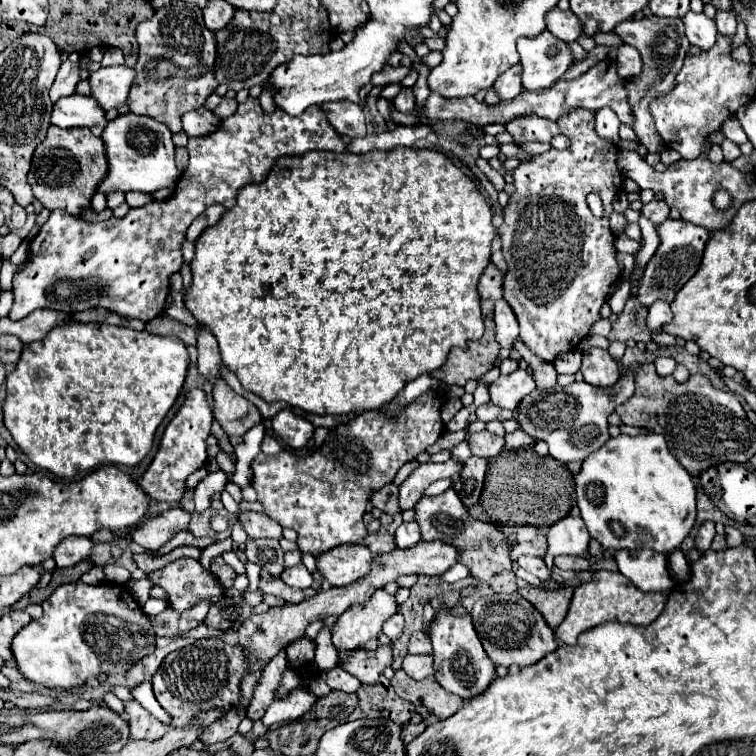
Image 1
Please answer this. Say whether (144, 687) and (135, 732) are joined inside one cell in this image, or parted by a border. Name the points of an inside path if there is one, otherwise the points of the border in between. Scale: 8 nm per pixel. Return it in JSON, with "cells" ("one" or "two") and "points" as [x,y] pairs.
{"cells":"two","points":[[132,698],[138,701],[156,719],[170,726]]}

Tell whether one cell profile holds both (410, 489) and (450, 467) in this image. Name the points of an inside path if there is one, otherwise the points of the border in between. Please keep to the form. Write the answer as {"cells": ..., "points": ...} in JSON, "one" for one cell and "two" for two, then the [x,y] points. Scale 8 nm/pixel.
{"cells":"one","points":[[429,474]]}

